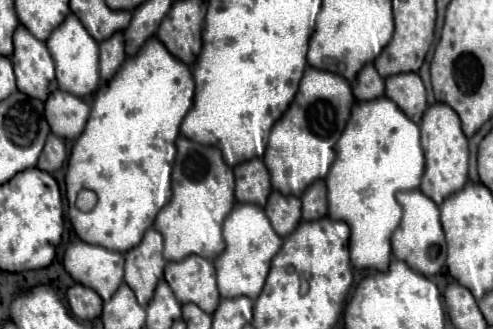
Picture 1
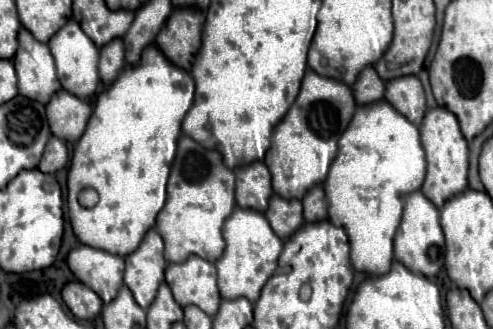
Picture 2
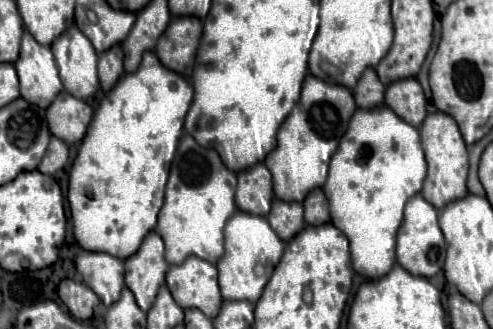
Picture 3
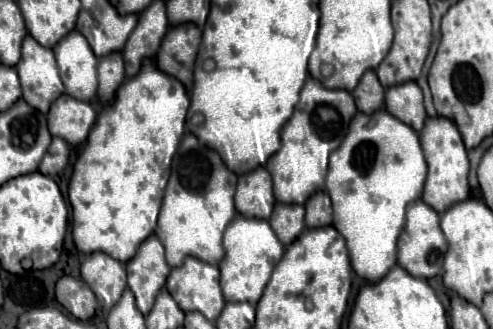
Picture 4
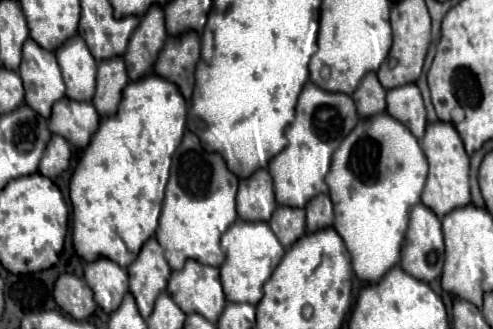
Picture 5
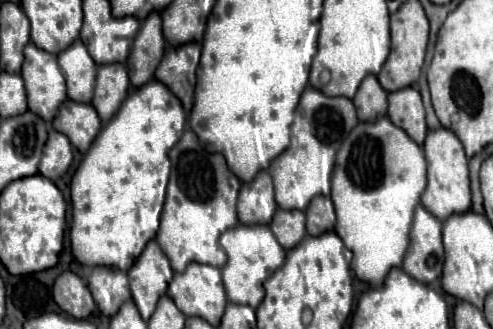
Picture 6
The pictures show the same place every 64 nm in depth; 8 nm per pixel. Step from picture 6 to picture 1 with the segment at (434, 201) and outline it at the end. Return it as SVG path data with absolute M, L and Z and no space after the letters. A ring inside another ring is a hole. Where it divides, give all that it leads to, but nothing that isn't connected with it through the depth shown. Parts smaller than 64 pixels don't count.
M448 104L430 106L422 118L420 130L422 130L422 148L426 154L426 170L422 176L420 190L440 206L444 198L448 198L452 192L458 192L468 182L468 138L460 128L460 118Z

